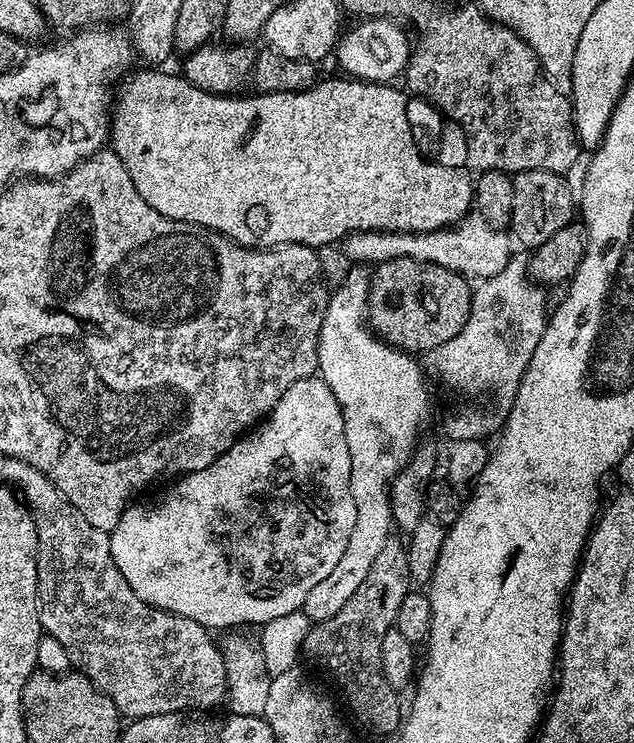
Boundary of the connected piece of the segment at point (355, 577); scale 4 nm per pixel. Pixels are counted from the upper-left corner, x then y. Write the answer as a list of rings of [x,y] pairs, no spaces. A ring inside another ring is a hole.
[[[381,491],[378,502],[365,502],[363,504],[356,504],[355,506],[355,524],[351,530],[350,540],[347,543],[345,555],[348,552],[360,552],[360,556],[368,556],[368,560],[364,560],[364,564],[339,564],[331,570],[326,578],[322,578],[314,589],[310,590],[307,595],[302,611],[307,615],[311,623],[318,623],[332,618],[338,614],[345,606],[346,602],[350,600],[351,595],[362,584],[366,574],[369,573],[370,566],[373,565],[376,557],[383,553],[383,548],[386,538],[388,536],[388,528],[393,512],[390,508],[392,496],[389,491]]]

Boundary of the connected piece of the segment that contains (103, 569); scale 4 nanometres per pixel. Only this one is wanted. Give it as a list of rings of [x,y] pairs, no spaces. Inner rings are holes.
[[[97,535],[94,542],[89,542],[86,546],[65,548],[62,556],[64,556],[65,562],[69,564],[69,568],[40,566],[37,570],[37,598],[39,600],[41,626],[47,635],[58,638],[58,642],[62,642],[66,654],[70,654],[73,665],[92,680],[93,686],[98,692],[104,693],[110,698],[111,702],[114,702],[121,717],[141,720],[144,716],[153,716],[154,714],[170,714],[171,712],[188,714],[193,710],[212,710],[215,709],[212,708],[215,704],[222,703],[223,705],[225,703],[228,695],[228,682],[223,662],[226,658],[223,653],[220,654],[219,650],[216,649],[216,644],[212,641],[213,633],[190,618],[176,616],[173,612],[163,612],[162,609],[154,608],[142,598],[138,598],[138,594],[134,594],[134,590],[130,590],[126,578],[122,578],[122,570],[118,570],[118,566],[114,562],[107,535]]]

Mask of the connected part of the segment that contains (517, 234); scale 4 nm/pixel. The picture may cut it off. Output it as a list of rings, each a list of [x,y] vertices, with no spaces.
[[[540,169],[520,171],[513,175],[511,202],[511,237],[521,243],[523,249],[535,250],[549,240],[550,236],[560,234],[572,216],[576,214],[576,196],[563,175]]]

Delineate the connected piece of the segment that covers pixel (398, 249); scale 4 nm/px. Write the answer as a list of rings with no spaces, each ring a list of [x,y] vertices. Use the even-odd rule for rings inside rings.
[[[475,214],[469,215],[455,226],[439,228],[437,232],[365,232],[366,260],[365,265],[375,266],[383,260],[394,258],[414,258],[418,262],[430,262],[438,266],[446,266],[446,270],[459,272],[461,276],[471,277],[471,272],[481,268],[488,274],[499,270],[508,263],[510,248],[509,237],[503,231],[490,227],[482,218]],[[505,235],[505,237],[504,237]]]

